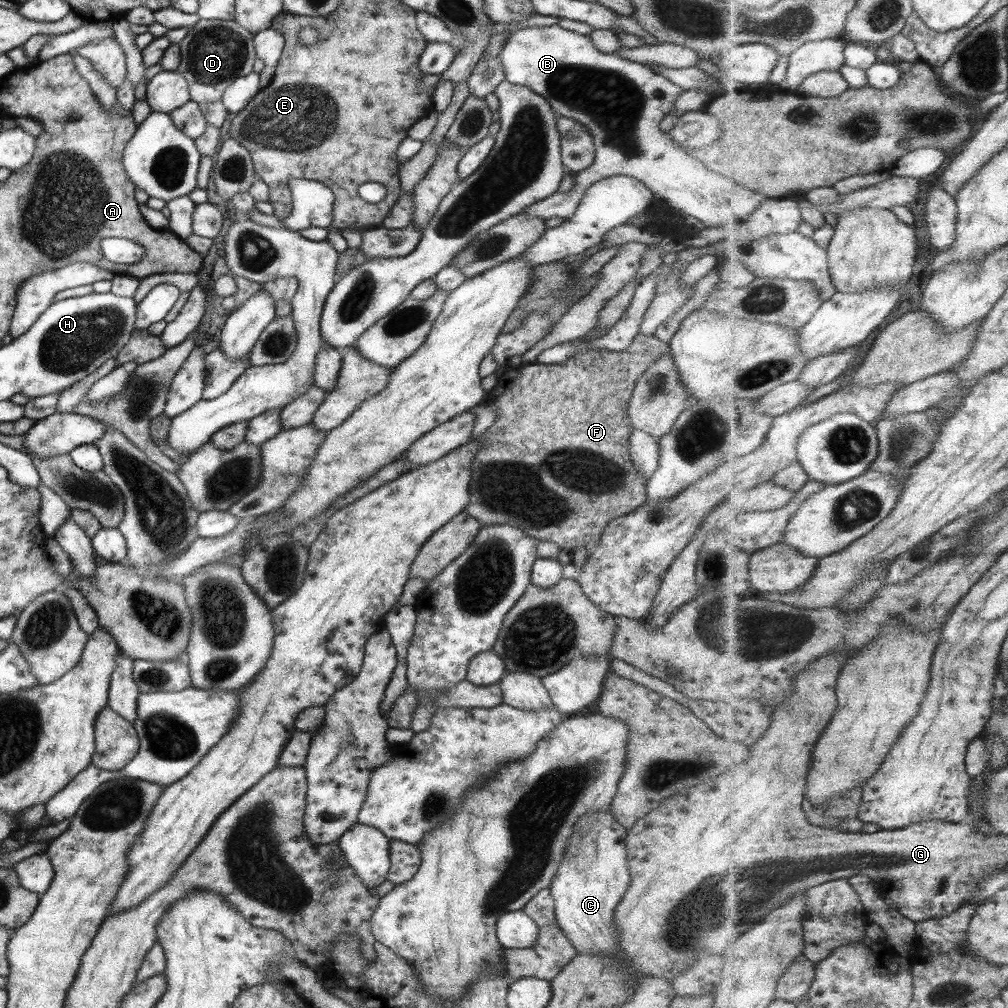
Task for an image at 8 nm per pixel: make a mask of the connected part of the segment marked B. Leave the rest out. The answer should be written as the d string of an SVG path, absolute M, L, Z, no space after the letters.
M558 24L541 27L530 26L510 32L497 58L503 66L505 81L526 86L533 93L541 95L556 115L571 118L584 126L589 131L594 146L594 159L591 166L574 173L575 180L570 191L564 193L557 191L551 196L531 204L520 213L543 220L551 217L569 219L583 199L582 194L591 185L602 178L618 174L638 180L645 188L649 189L656 202L663 202L671 210L677 210L680 216L700 220L705 228L723 225L731 226L735 230L765 200L772 199L761 192L749 190L749 187L741 182L723 180L719 174L709 170L702 162L697 162L693 155L690 155L684 147L677 145L665 131L659 128L659 121L663 120L669 111L673 111L675 99L684 90L663 76L653 73L645 65L629 62L625 58L619 58L615 53L603 54L596 49L596 46L593 46L588 36L565 30Z

